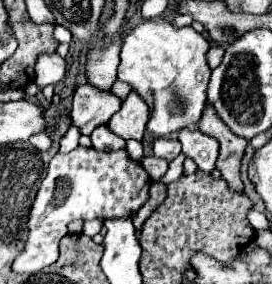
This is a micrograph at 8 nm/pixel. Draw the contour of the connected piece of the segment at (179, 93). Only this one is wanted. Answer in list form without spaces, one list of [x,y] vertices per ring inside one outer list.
[[[156,19],[144,21],[130,29],[120,55],[118,79],[132,85],[134,91],[148,103],[148,131],[156,137],[168,137],[184,127],[196,125],[206,107],[206,89],[210,67],[206,53],[210,43],[192,27],[174,29],[172,23]]]

